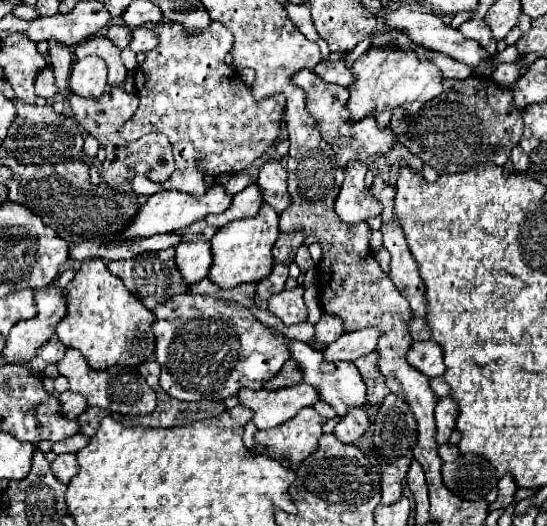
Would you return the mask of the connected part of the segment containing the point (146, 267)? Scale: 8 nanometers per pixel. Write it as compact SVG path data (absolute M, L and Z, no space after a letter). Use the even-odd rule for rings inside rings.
M165 249L165 251L155 251L155 253L141 253L133 259L125 261L109 261L107 269L117 275L125 287L147 307L153 309L159 303L165 303L169 297L177 293L185 293L189 287L181 281L181 275L175 269L175 249Z

